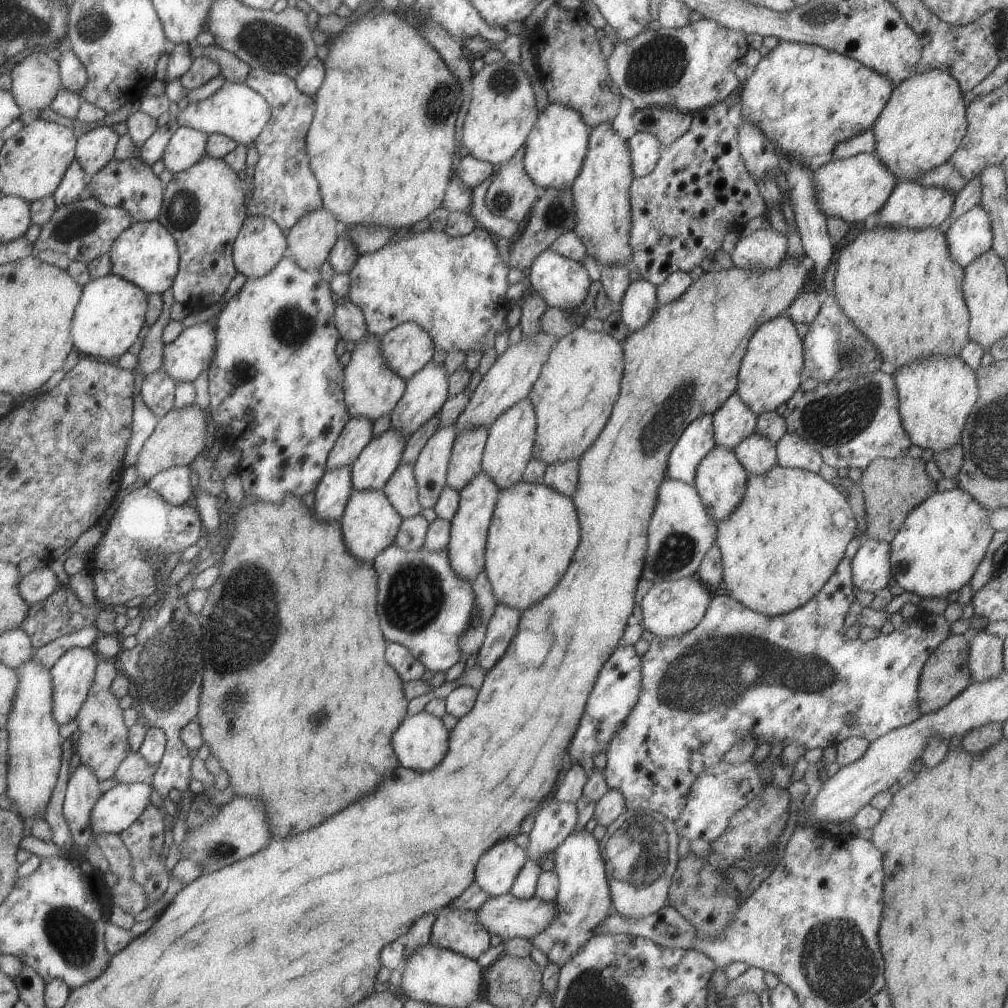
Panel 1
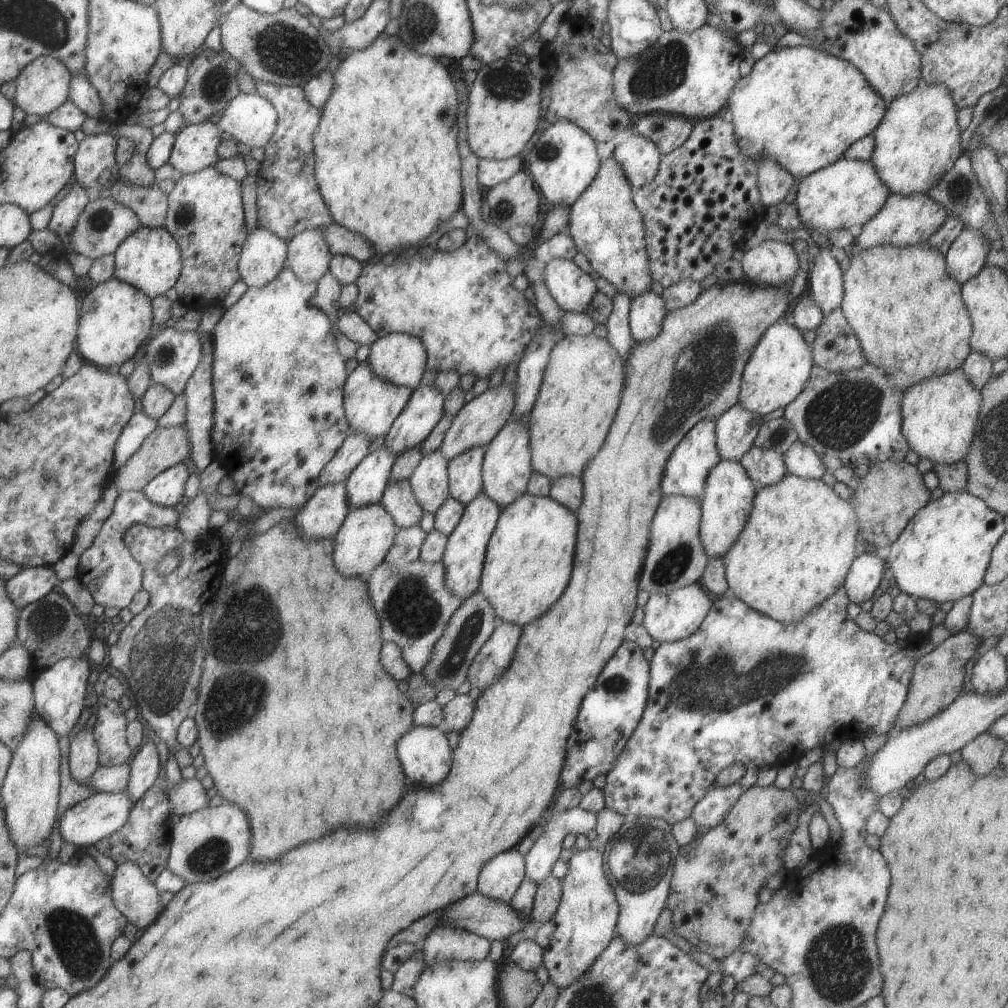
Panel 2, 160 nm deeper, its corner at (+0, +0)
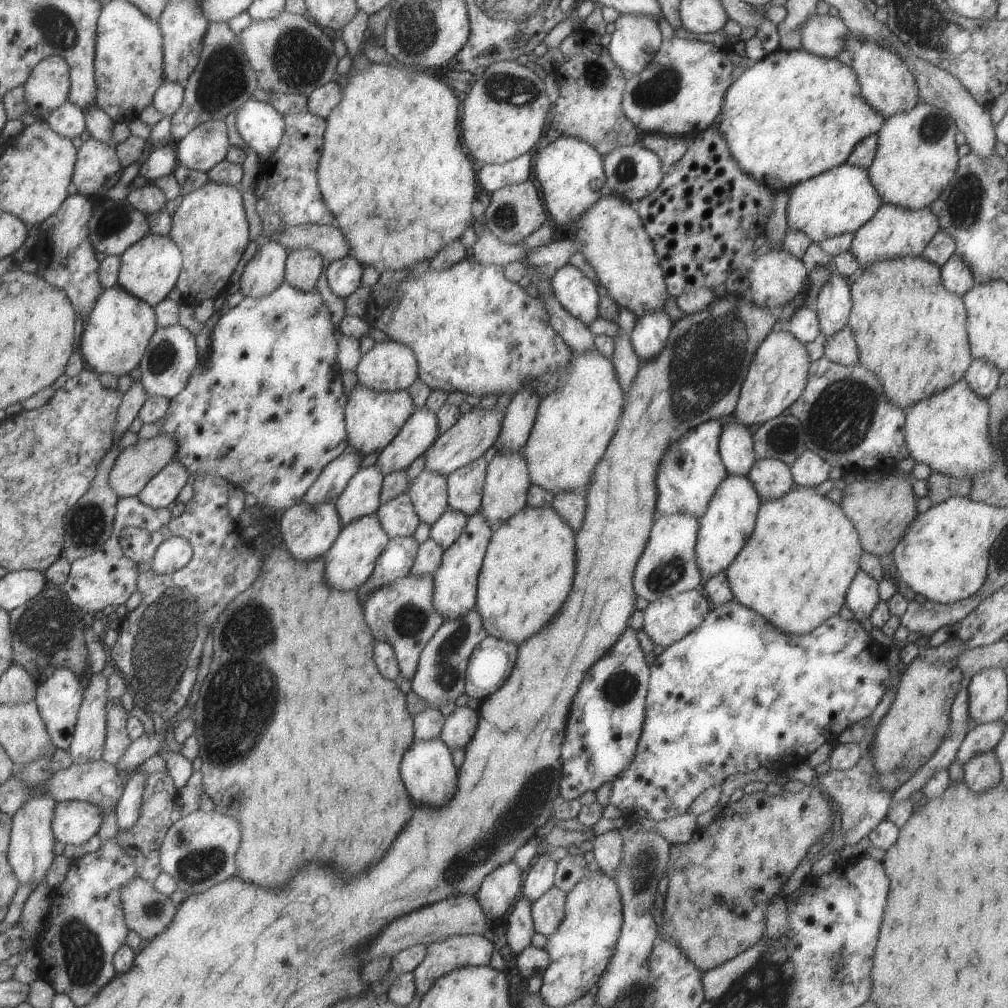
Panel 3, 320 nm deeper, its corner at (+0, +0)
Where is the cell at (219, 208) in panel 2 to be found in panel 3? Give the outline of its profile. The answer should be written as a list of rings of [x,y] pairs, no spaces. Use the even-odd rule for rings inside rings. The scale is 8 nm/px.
[[[207,181],[201,188],[182,196],[179,206],[171,216],[171,226],[168,232],[170,239],[182,254],[183,262],[179,271],[175,288],[180,292],[184,305],[197,306],[205,299],[216,299],[219,292],[226,290],[229,276],[249,242],[247,237],[247,218],[243,213],[241,194],[237,186],[220,185]]]

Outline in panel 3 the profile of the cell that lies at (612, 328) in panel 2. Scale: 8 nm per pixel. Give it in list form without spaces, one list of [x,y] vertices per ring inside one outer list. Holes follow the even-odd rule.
[[[620,329],[618,335],[613,339],[614,351],[610,360],[625,399],[628,397],[628,390],[635,380],[635,375],[640,369],[641,362],[633,352],[629,337],[629,332]]]

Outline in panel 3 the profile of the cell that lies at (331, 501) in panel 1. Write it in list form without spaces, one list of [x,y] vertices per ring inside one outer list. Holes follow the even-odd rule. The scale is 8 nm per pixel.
[[[299,502],[285,509],[279,522],[282,545],[296,561],[312,561],[322,557],[333,544],[340,531],[339,517],[333,502],[308,505]]]

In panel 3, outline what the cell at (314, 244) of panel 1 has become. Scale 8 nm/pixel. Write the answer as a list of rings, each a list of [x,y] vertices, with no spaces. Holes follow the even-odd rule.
[[[310,248],[288,251],[284,262],[284,281],[300,291],[313,289],[323,270],[321,260],[317,252]]]

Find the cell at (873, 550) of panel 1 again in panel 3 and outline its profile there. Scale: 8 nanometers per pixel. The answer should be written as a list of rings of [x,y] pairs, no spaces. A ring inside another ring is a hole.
[[[860,569],[855,573],[844,600],[844,606],[853,614],[853,620],[860,622],[863,618],[870,617],[875,605],[880,601],[877,597],[877,584]]]

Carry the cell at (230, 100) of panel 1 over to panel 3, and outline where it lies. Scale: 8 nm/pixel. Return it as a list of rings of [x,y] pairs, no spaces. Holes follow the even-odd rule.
[[[249,99],[240,106],[234,122],[239,137],[262,163],[266,162],[284,133],[281,114],[269,103]]]

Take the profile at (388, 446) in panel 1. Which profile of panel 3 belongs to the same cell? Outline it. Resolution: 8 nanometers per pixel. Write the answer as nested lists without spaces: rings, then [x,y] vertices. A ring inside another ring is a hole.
[[[376,465],[359,469],[347,483],[343,492],[333,500],[341,527],[355,519],[374,514],[380,505],[379,493],[383,475]]]

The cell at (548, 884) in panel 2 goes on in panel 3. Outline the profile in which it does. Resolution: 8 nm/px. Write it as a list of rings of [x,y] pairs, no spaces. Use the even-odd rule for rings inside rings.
[[[553,886],[530,903],[534,932],[548,937],[563,920],[566,894]]]

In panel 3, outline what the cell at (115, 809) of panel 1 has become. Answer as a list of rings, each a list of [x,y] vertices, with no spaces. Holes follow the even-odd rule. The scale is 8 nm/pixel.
[[[58,801],[52,828],[55,840],[62,845],[83,844],[97,834],[102,815],[100,808],[85,801]]]

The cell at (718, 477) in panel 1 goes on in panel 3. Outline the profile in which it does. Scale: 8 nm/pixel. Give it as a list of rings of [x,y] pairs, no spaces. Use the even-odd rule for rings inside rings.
[[[726,475],[716,488],[708,502],[707,510],[698,520],[694,546],[696,565],[703,578],[708,579],[727,570],[753,532],[760,501],[748,477]]]

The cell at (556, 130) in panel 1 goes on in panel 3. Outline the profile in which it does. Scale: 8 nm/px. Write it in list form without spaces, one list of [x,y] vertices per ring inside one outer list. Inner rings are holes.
[[[559,137],[549,144],[537,147],[535,154],[535,180],[544,194],[545,210],[553,224],[565,228],[601,196],[605,175],[601,155],[586,142],[571,137]]]

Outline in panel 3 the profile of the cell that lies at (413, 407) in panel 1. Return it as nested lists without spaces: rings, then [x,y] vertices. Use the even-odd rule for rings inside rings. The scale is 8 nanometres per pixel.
[[[424,406],[417,408],[407,417],[393,440],[376,454],[375,465],[383,476],[404,470],[424,454],[438,435],[434,413]]]

